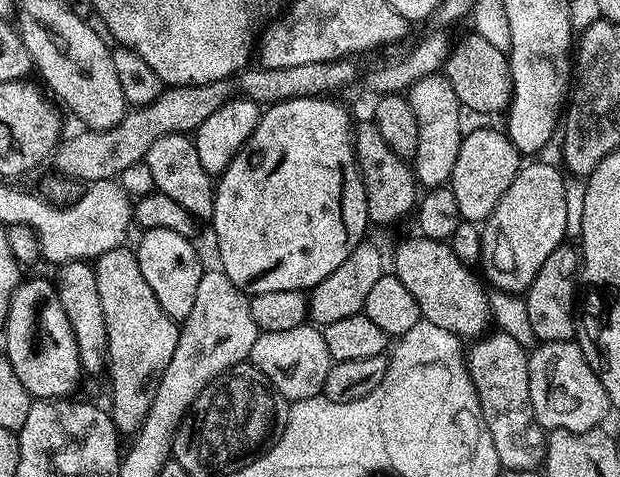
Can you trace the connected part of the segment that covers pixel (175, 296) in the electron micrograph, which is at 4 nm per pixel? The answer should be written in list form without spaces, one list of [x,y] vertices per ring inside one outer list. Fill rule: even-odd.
[[[152,228],[142,230],[136,253],[140,272],[144,272],[144,280],[156,295],[160,308],[168,312],[173,322],[182,323],[192,312],[192,304],[196,301],[196,288],[200,288],[200,280],[204,273],[204,265],[198,259],[198,250],[191,239],[180,236],[180,232],[172,232],[168,228]]]

